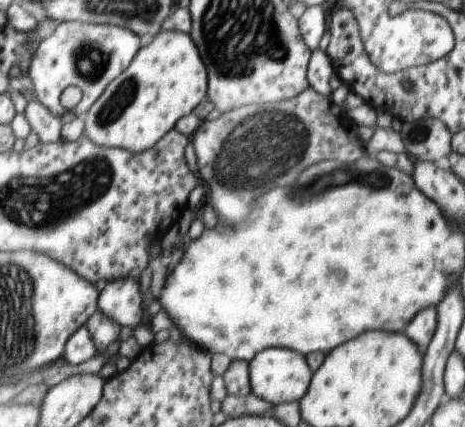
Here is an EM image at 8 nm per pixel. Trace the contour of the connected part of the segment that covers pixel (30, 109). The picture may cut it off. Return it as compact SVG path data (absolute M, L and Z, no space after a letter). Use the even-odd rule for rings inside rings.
M39 99L31 100L25 109L25 115L38 135L39 142L51 144L61 141L61 117L52 113Z

